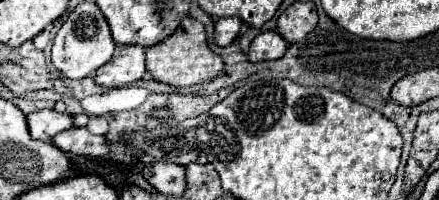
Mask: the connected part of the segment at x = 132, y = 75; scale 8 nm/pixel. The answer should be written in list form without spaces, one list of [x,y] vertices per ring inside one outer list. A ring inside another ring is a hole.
[[[117,46],[113,58],[97,70],[95,82],[105,88],[121,88],[141,80],[143,74],[145,74],[145,48]]]

